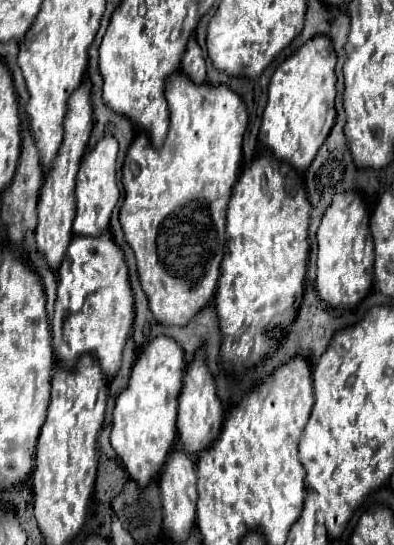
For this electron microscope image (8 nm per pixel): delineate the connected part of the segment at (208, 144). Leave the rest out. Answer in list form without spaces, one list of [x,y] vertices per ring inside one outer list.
[[[181,73],[167,81],[165,97],[171,111],[171,125],[165,145],[155,149],[145,135],[133,139],[123,165],[125,201],[119,221],[127,243],[131,245],[141,287],[149,299],[153,317],[167,325],[187,325],[215,295],[219,267],[225,253],[225,213],[231,189],[239,177],[243,157],[243,133],[247,129],[247,111],[237,93],[219,85],[195,85]]]

